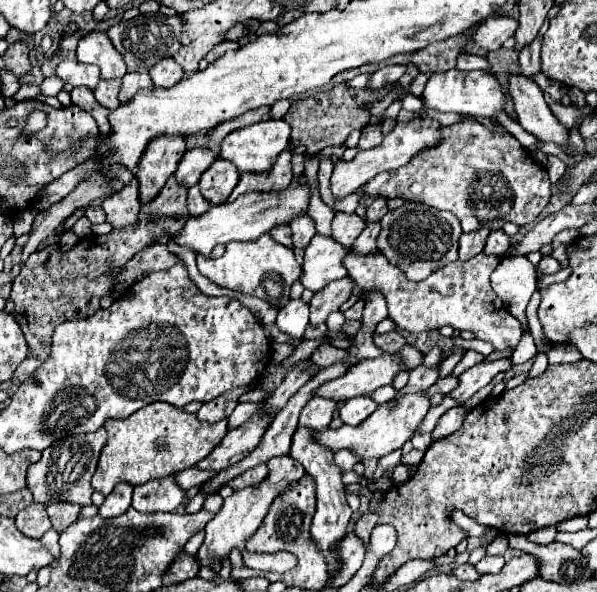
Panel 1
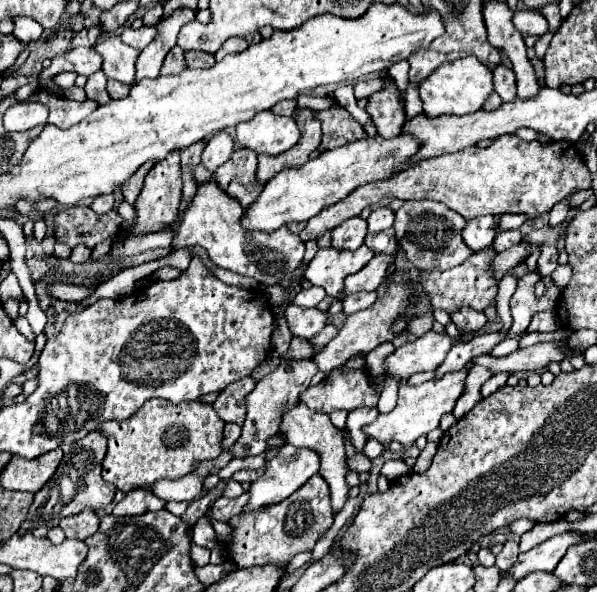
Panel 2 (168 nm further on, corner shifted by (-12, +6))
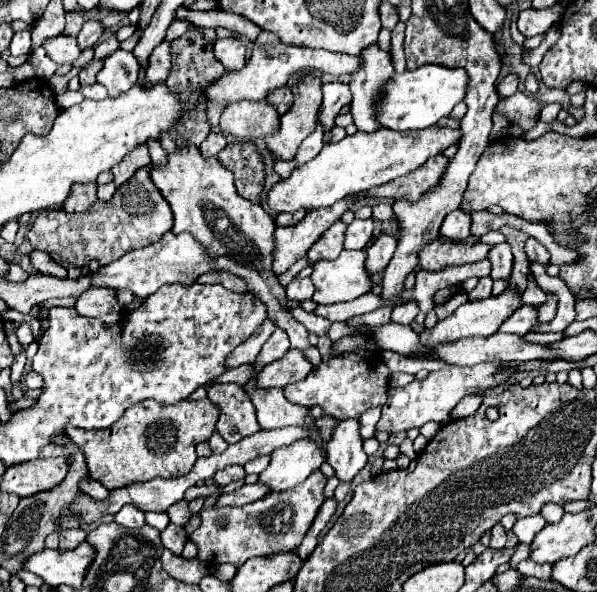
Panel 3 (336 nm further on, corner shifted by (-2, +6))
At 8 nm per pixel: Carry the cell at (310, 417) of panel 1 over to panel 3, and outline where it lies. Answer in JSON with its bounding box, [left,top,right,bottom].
[284,306,390,420]

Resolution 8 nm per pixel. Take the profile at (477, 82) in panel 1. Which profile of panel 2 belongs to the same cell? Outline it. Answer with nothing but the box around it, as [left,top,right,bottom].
[418,56,492,118]

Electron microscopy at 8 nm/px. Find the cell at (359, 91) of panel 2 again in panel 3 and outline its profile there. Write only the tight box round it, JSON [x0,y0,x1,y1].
[320,82,352,142]

